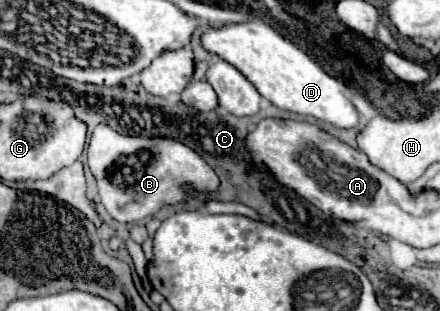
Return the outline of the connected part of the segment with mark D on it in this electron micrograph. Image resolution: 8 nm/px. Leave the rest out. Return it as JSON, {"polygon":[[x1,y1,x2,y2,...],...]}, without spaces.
{"polygon":[[254,19,240,25,208,29,202,35,202,45,242,71,256,85,260,95,278,109,310,115,338,129,354,129,358,125,358,111,348,95,348,85,338,77,330,77,306,51,282,37,268,23]]}

